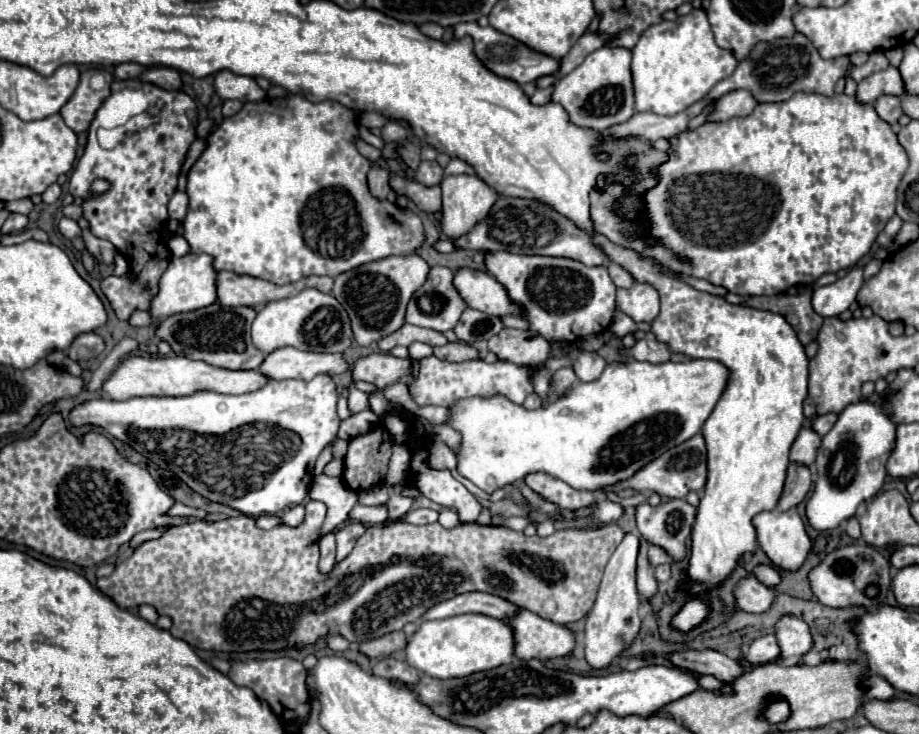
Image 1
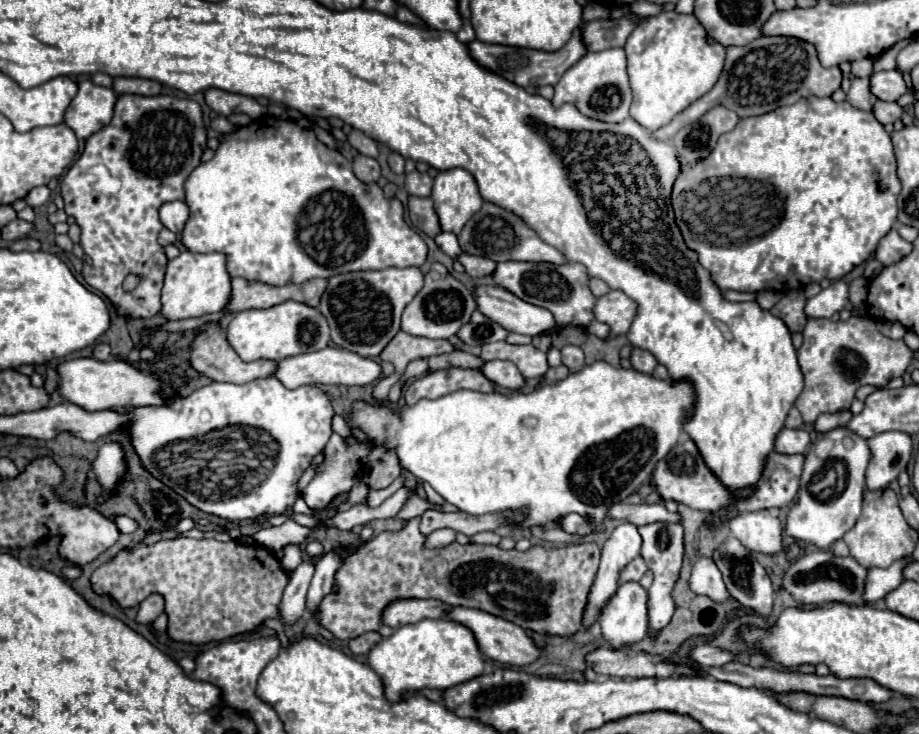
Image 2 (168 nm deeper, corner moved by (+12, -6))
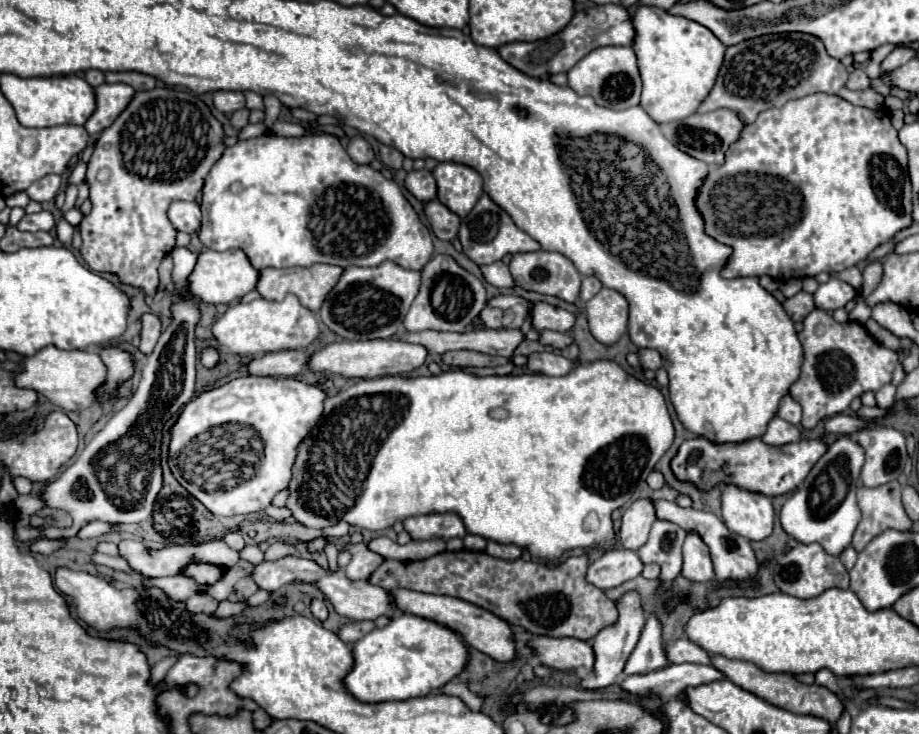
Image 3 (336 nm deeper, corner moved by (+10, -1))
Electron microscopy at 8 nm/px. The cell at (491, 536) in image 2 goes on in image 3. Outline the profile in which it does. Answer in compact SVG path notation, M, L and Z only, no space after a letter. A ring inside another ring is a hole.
M466 535L464 537L464 549L468 549L468 551L484 551L486 545L488 545L486 537L480 537L480 535Z

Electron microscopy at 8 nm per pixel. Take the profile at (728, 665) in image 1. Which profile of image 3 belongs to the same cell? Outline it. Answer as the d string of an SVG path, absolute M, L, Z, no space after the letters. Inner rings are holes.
M534 637L530 645L536 649L540 661L552 669L570 671L578 667L594 667L594 649L582 639L554 639L554 637Z

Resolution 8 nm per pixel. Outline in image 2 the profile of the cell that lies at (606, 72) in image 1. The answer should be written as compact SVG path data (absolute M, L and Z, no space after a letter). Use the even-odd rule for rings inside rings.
M608 48L602 52L588 52L578 64L574 64L554 86L556 94L552 102L562 106L564 102L576 104L580 112L588 118L604 120L604 122L622 122L628 118L632 90L626 74L626 54L622 48Z

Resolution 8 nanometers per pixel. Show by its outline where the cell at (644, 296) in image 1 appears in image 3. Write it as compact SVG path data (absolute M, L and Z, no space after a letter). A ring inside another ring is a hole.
M602 289L586 303L586 317L592 335L600 343L616 343L628 325L628 301L614 289Z

